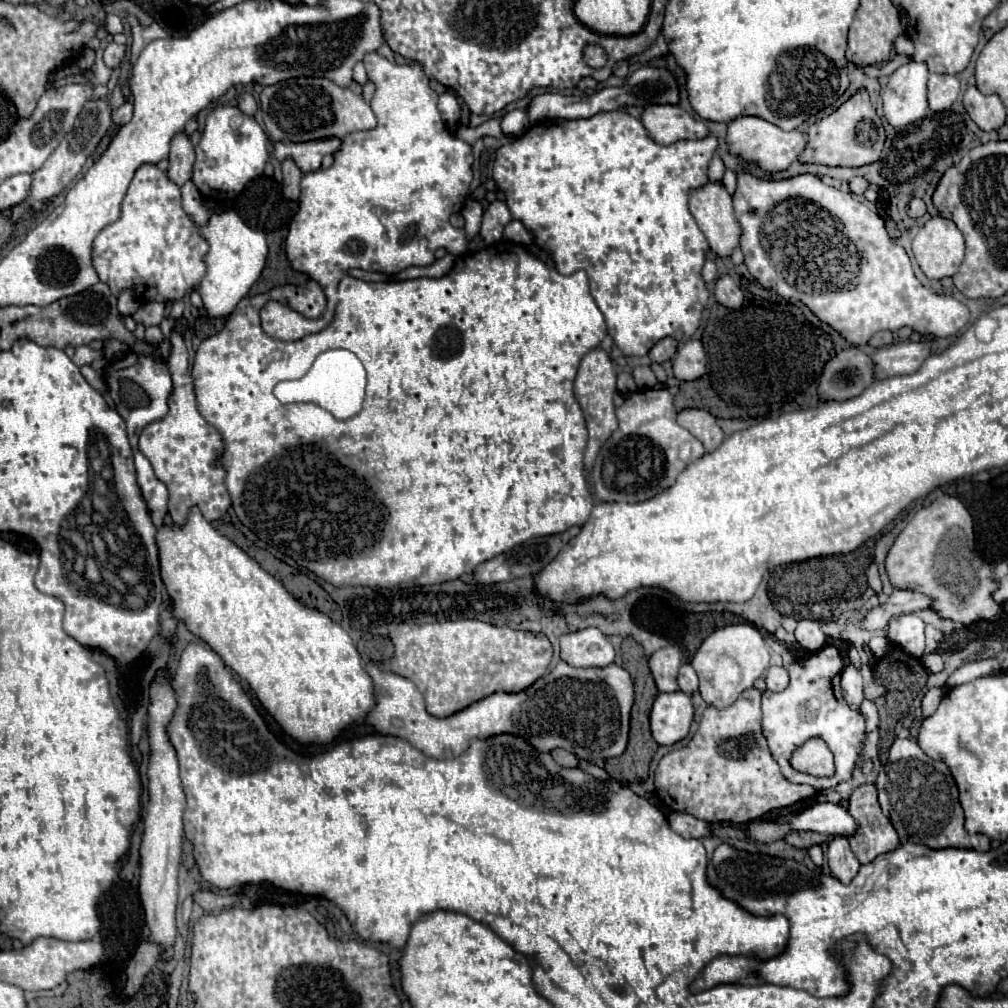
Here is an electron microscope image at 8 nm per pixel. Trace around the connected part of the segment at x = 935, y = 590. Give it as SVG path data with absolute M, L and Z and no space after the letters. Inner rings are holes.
M942 495L930 507L920 509L886 555L884 565L892 587L932 595L930 609L942 619L952 619L958 625L1004 619L1002 605L992 599L992 591L996 591L998 583L994 571L976 551L976 543L968 539L968 535L974 535L972 517L956 497Z

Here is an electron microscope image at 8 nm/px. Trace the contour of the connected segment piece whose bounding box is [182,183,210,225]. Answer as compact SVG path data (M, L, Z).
M186 183L186 185L182 187L182 205L184 205L186 213L196 221L196 225L202 225L202 223L208 221L210 211L202 205L200 193L198 193L198 189L194 187L194 183Z

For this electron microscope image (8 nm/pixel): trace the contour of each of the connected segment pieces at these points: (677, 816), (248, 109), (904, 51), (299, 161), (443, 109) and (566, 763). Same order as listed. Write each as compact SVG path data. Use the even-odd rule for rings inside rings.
M670 813L668 821L670 821L672 831L684 839L704 839L704 837L712 835L710 823L696 819L688 813Z
M242 93L242 95L238 95L238 109L252 117L256 113L256 109L258 109L258 103L250 93Z
M900 35L900 37L896 37L894 53L900 53L900 55L908 55L908 57L912 57L912 53L914 53L912 39L910 39L908 35Z
M316 139L308 143L274 143L272 155L282 161L292 157L302 173L316 171L322 163L322 157L336 151L340 147L340 139Z
M444 93L438 99L438 109L442 113L442 119L448 127L456 127L458 119L460 119L460 105L456 101L456 97L452 93Z
M552 749L550 755L552 755L554 761L556 761L558 765L562 765L562 767L576 767L576 765L578 765L576 755L572 755L572 753L566 751L566 749Z

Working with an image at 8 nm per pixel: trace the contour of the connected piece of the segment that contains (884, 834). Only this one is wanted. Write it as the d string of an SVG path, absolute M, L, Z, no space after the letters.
M864 783L860 787L854 789L854 793L850 795L850 803L848 803L848 813L856 819L856 833L848 837L850 841L850 847L852 847L852 853L856 855L856 859L866 865L866 863L872 863L878 855L882 853L890 853L894 851L898 845L900 845L900 837L896 833L896 829L892 827L890 819L880 811L880 805L878 805L878 791L876 791L876 785L874 783Z

